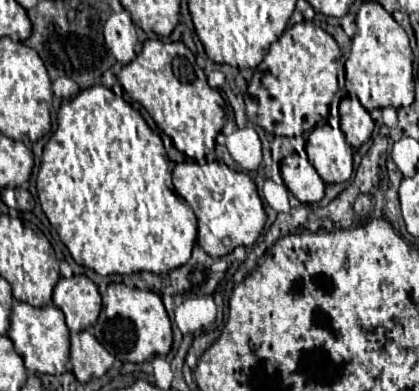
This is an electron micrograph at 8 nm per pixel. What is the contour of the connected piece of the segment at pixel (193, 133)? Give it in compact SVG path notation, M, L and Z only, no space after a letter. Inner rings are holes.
M158 38L146 40L136 60L118 72L118 84L132 100L148 110L156 126L172 138L182 154L199 164L207 162L207 154L214 150L216 136L224 126L224 100L218 90L208 86L204 70L182 42L162 42Z

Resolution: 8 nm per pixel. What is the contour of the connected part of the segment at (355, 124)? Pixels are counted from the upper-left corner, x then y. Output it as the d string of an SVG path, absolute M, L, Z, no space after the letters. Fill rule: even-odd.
M345 97L339 105L340 128L350 146L358 148L367 142L374 130L374 120L356 98Z

